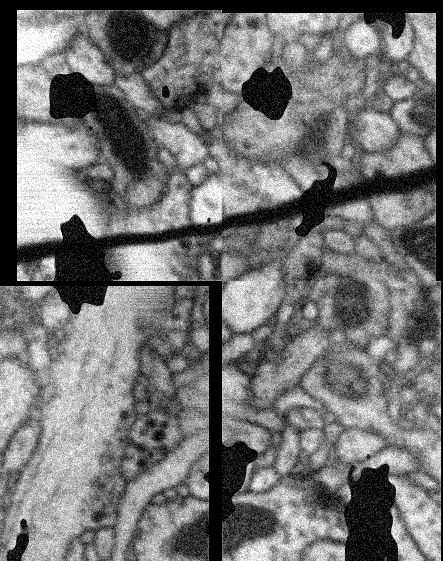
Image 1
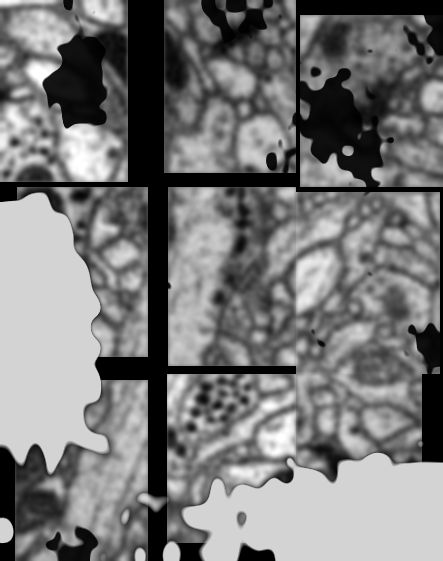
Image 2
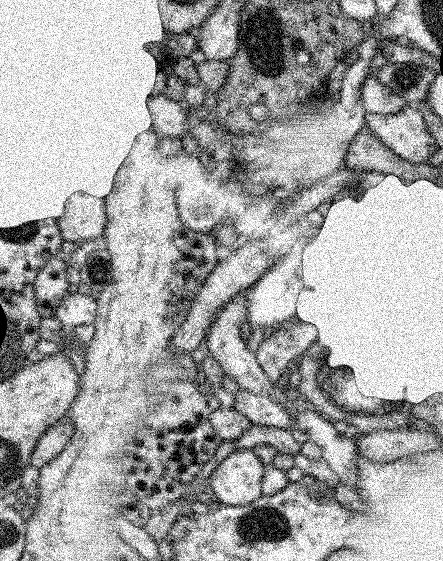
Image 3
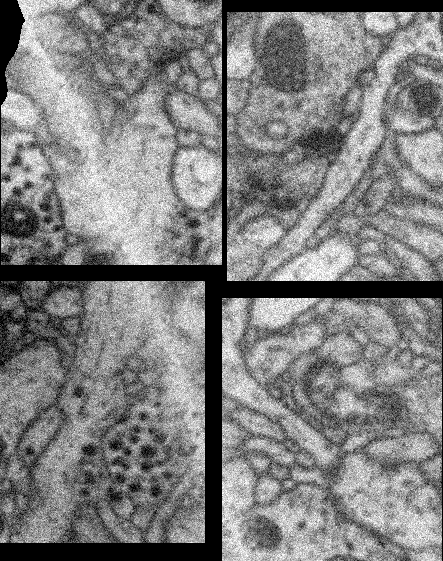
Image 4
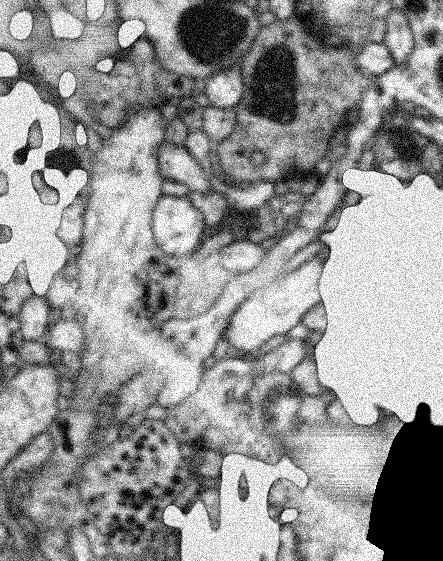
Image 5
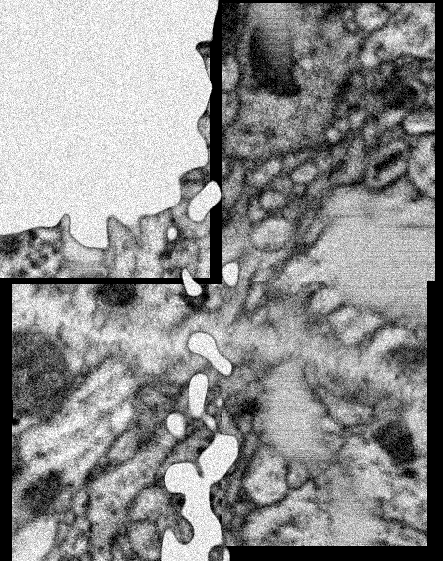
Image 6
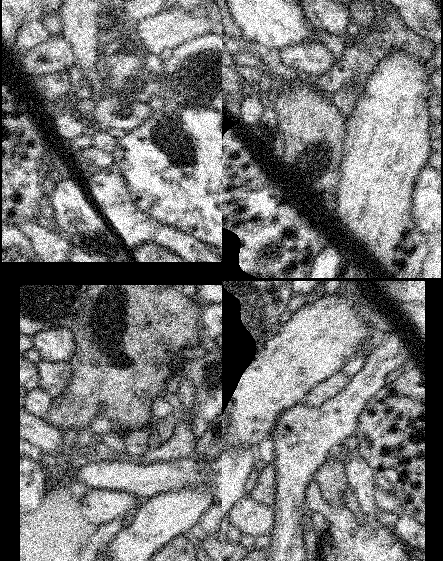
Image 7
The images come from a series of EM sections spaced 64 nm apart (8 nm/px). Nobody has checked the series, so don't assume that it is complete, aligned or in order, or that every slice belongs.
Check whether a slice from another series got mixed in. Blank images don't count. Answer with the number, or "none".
none

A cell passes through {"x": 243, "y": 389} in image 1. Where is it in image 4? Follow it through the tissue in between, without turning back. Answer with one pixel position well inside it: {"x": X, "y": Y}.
{"x": 255, "y": 425}

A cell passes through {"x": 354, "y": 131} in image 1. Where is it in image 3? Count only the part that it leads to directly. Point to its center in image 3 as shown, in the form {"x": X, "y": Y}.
{"x": 376, "y": 99}

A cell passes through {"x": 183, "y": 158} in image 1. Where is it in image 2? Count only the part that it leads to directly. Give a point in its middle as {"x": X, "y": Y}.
{"x": 234, "y": 82}

